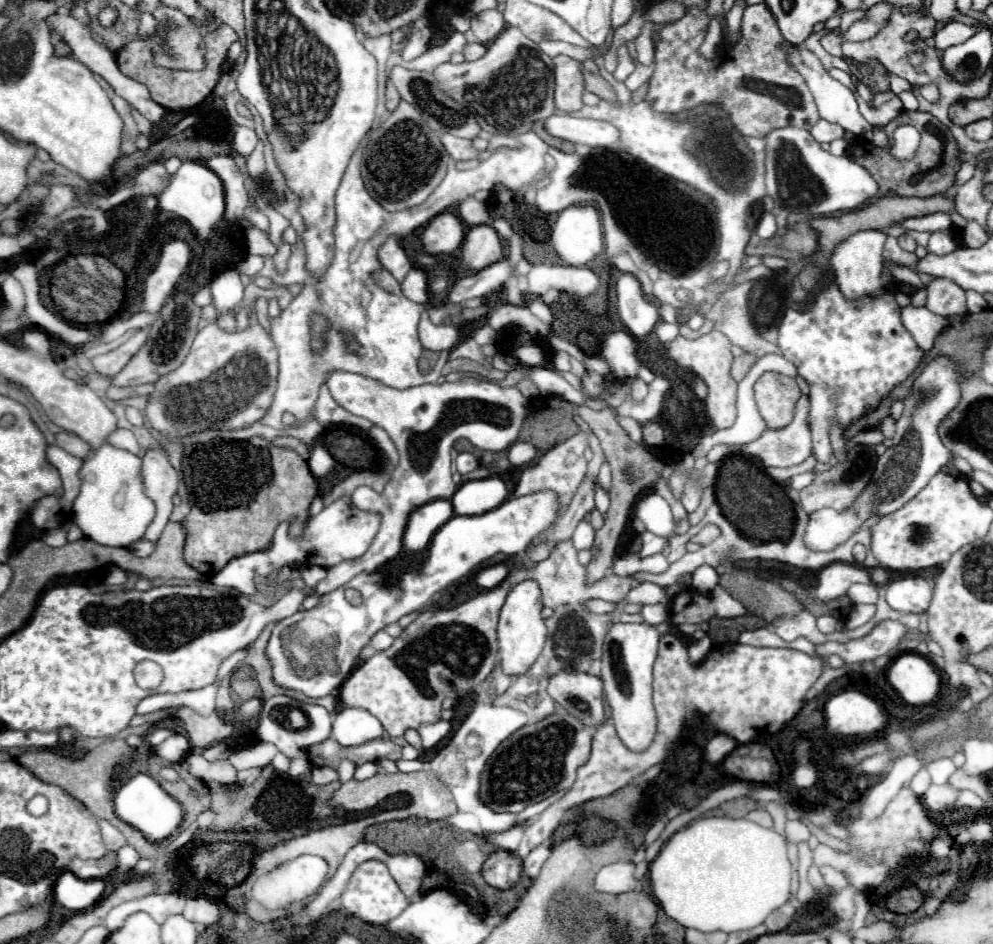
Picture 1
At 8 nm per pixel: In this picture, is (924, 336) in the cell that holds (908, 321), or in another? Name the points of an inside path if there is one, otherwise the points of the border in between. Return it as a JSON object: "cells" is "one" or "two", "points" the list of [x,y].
{"cells":"one","points":[[916,330]]}

